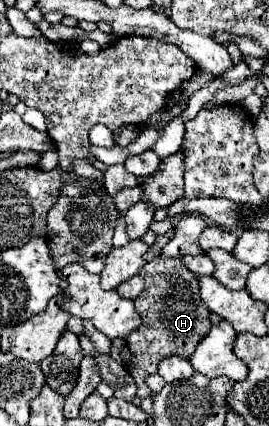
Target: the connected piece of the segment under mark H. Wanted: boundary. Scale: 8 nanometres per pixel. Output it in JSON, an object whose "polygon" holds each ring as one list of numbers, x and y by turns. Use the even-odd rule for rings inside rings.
{"polygon":[[158,256,142,266,140,276,144,278,144,290,134,300,134,306,142,318,142,324,136,332,130,332,126,336,126,346,132,354,128,362,128,372,134,376,138,384,138,398,144,400,146,396,150,396,150,388,144,384,144,380,146,376,158,370,158,362,172,354,190,358,190,354,204,338,204,334,208,334,212,324,210,312,198,296,198,278,184,270,180,258]]}

